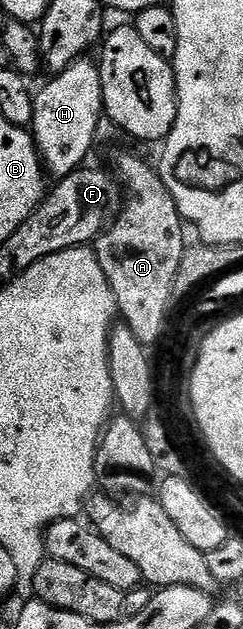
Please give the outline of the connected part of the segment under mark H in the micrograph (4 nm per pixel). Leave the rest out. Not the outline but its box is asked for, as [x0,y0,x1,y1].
[32,56,104,179]

